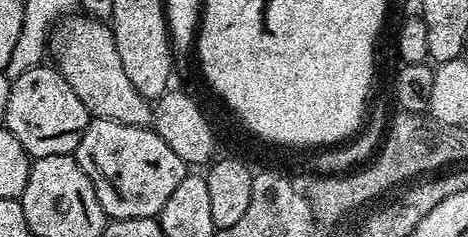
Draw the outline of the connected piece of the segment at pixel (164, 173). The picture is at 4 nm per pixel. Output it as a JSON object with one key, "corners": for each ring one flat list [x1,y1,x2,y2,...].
{"corners":[[93,119,82,134,80,144,74,158,82,170,86,170,86,178,94,186,94,194,98,194,98,202,102,202,102,210,112,220,129,220,130,218,159,217,162,206,166,206,166,198,174,194,178,182,186,175,186,165,166,142,151,127,138,124,123,124,117,120]]}

